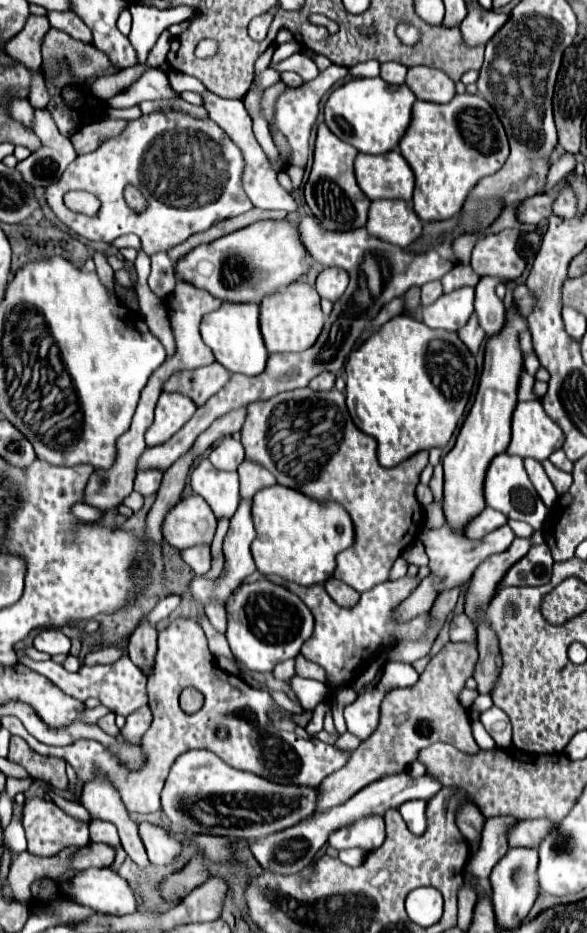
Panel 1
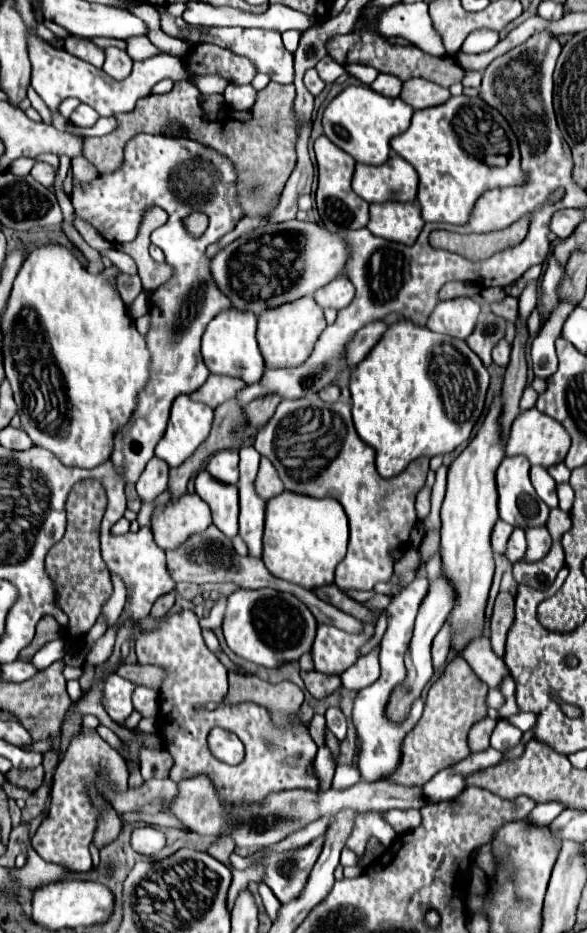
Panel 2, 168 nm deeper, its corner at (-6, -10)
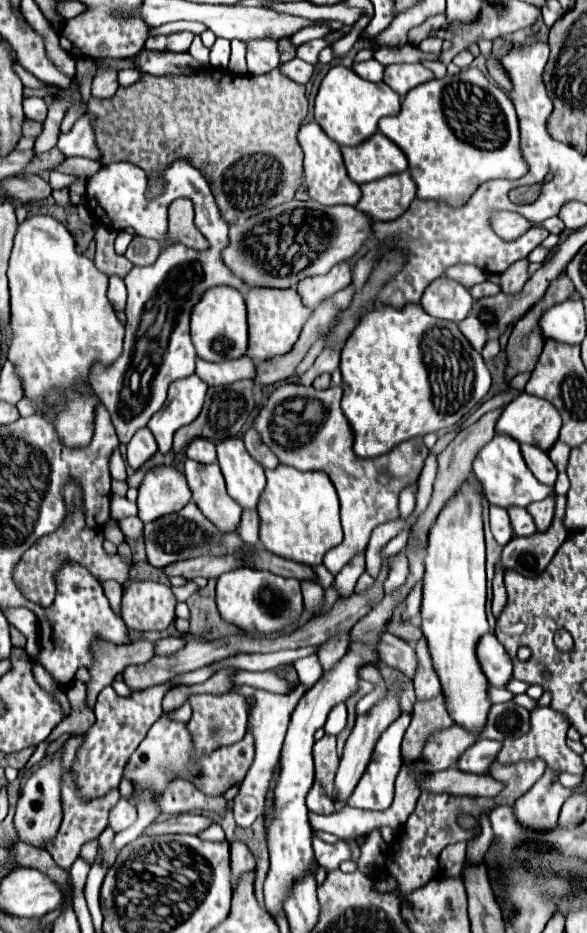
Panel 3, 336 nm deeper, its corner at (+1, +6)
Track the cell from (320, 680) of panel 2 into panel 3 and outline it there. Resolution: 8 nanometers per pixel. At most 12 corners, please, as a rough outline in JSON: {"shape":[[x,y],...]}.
{"shape":[[336,736],[314,744],[314,780],[332,798],[340,764]]}

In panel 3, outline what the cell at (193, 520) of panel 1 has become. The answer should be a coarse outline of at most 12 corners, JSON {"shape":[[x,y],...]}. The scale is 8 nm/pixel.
{"shape":[[154,466],[138,488],[138,518],[152,522],[190,502],[174,466]]}

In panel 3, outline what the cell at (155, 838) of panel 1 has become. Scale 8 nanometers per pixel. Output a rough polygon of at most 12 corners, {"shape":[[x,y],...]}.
{"shape":[[118,800],[110,810],[110,828],[126,830],[136,820],[136,808]]}

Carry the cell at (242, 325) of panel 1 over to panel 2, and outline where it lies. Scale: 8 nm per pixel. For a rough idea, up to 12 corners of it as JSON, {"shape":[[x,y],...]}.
{"shape":[[229,308],[207,324],[211,374],[259,382],[257,316]]}

